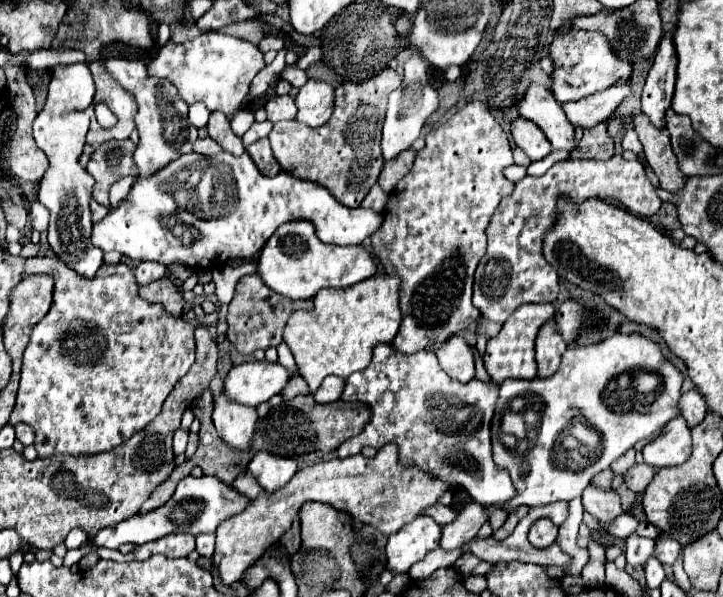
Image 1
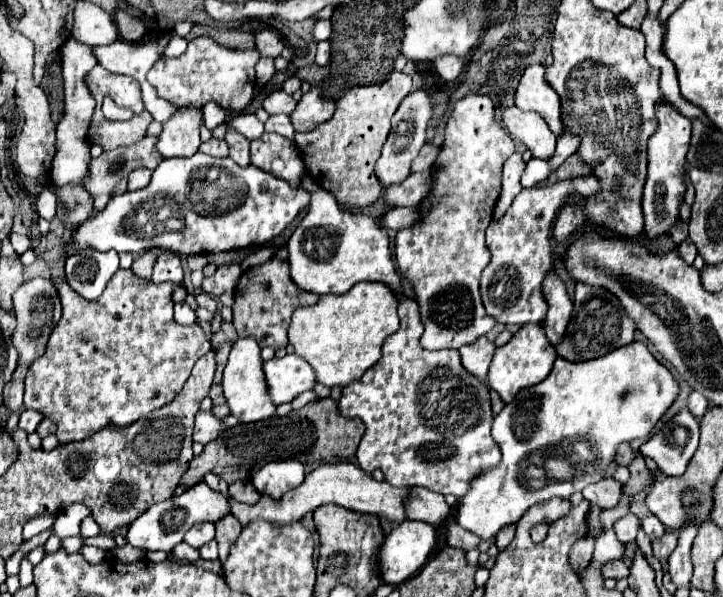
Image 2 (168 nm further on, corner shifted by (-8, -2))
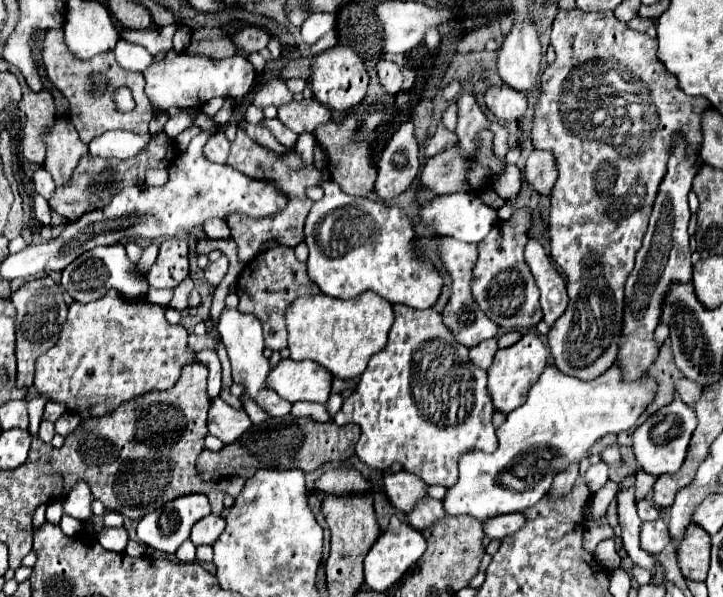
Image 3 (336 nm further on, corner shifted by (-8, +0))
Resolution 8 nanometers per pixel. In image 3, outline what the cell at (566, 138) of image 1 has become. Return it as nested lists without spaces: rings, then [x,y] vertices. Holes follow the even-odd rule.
[[[516,19],[498,55],[498,73],[502,81],[520,93],[538,93],[540,75],[540,39],[530,19]]]

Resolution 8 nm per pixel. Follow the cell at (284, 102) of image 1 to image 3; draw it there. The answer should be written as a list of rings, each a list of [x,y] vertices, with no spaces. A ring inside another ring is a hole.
[[[270,79],[256,95],[254,95],[254,105],[256,107],[268,107],[268,105],[274,105],[274,107],[280,107],[280,105],[286,105],[292,101],[292,93],[288,91],[284,79]]]

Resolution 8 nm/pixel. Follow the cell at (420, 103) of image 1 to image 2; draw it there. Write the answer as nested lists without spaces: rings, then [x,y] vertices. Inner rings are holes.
[[[414,91],[400,103],[398,111],[392,117],[392,129],[382,149],[382,157],[376,163],[376,177],[384,189],[402,183],[410,175],[412,161],[420,153],[422,145],[426,143],[426,125],[430,121],[430,115],[432,115],[432,103],[426,91]]]

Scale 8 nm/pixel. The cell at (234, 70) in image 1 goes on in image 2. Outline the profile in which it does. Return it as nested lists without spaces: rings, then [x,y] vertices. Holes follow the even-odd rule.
[[[198,37],[188,43],[182,57],[162,57],[148,71],[148,83],[156,89],[158,97],[176,105],[204,107],[214,101],[228,111],[242,111],[254,93],[254,65],[260,59],[258,51],[232,51],[220,47],[210,37]]]

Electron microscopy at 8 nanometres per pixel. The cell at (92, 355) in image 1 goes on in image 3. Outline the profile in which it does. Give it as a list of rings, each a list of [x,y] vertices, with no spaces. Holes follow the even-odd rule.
[[[110,289],[94,303],[74,301],[68,307],[68,317],[56,345],[38,357],[34,371],[34,389],[48,397],[48,401],[60,401],[66,411],[76,413],[80,423],[92,417],[104,417],[126,401],[132,401],[150,391],[168,391],[180,379],[184,365],[196,361],[196,351],[188,347],[188,331],[182,325],[172,325],[164,317],[166,307],[142,299],[122,299],[116,289]]]

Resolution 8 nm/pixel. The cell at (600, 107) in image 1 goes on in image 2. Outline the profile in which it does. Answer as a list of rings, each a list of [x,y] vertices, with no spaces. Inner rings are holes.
[[[562,135],[562,137],[558,137],[558,141],[556,141],[556,149],[554,149],[554,155],[548,159],[548,163],[550,163],[550,169],[552,171],[556,171],[574,151],[576,151],[576,147],[578,147],[578,139],[574,137],[574,135]]]

